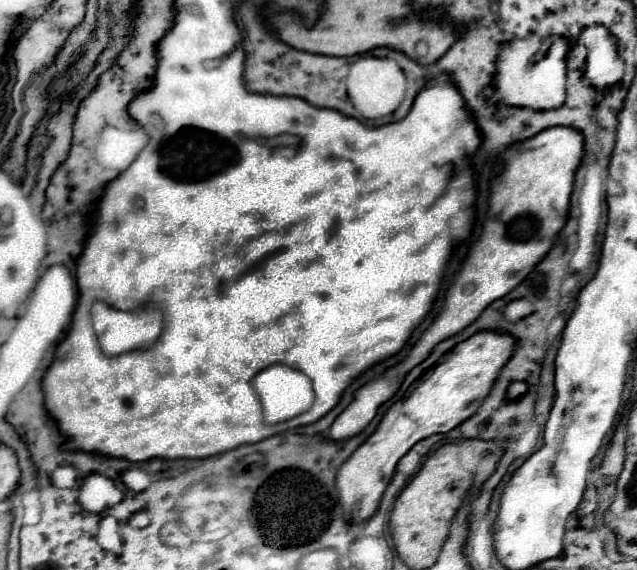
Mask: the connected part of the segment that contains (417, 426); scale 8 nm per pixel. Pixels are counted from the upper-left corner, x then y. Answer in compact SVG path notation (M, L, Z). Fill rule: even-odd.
M479 331L453 347L435 367L409 387L405 397L385 413L377 431L341 465L337 473L337 491L347 523L365 523L377 513L381 497L397 471L399 459L407 455L415 443L435 433L449 433L479 409L501 367L513 355L513 349L515 341L511 335Z

